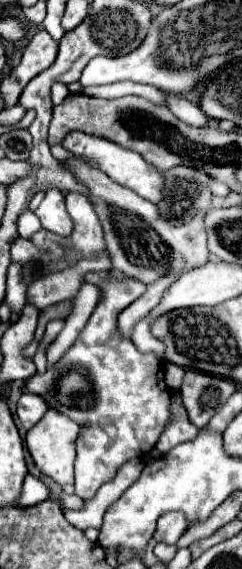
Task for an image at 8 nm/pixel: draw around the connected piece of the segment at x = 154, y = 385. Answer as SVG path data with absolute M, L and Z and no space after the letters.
M87 272L83 282L97 284L105 292L103 300L63 358L43 374L27 378L21 390L45 398L49 408L81 426L75 460L75 494L89 500L109 478L113 480L127 460L149 454L157 444L165 422L169 422L171 390L165 384L161 360L151 352L139 352L117 330L117 316L145 292L145 284L133 278L117 282L109 272Z

